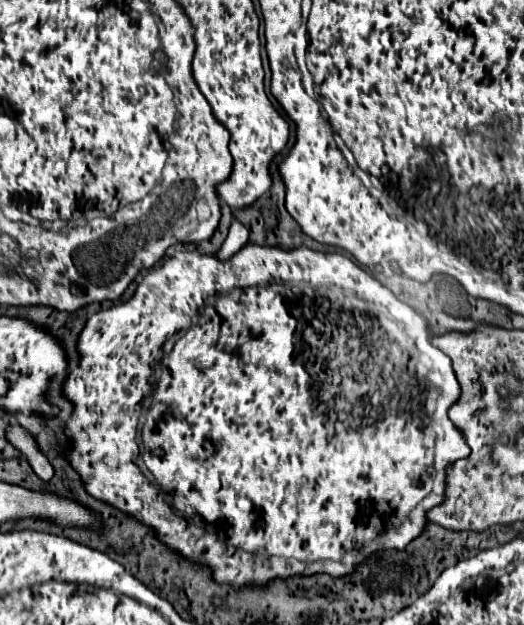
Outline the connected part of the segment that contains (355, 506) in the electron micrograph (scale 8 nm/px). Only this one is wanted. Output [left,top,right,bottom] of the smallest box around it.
[64,245,470,587]

